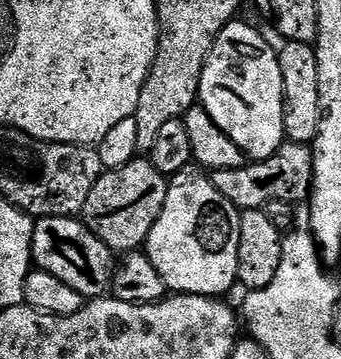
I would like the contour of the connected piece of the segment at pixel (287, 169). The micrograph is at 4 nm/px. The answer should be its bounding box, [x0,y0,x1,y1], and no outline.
[211,140,314,211]

